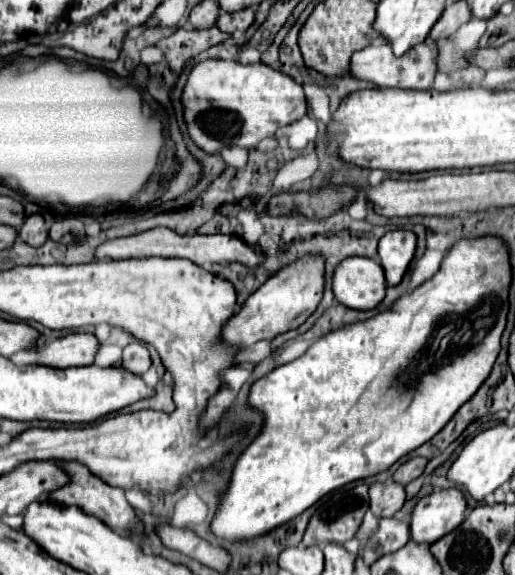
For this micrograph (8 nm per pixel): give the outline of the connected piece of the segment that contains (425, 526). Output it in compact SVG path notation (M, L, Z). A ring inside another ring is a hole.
M458 488L438 490L420 498L410 522L412 540L428 544L440 540L464 522L464 512L466 498Z

